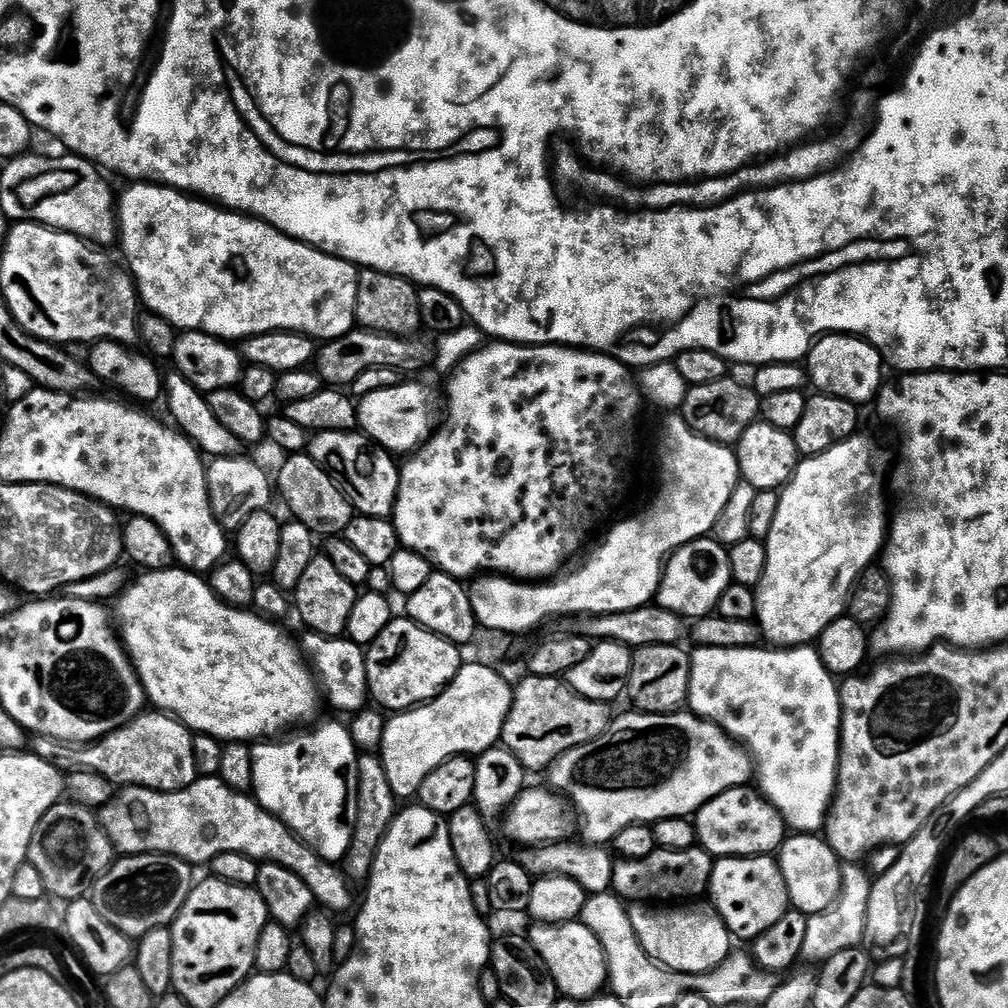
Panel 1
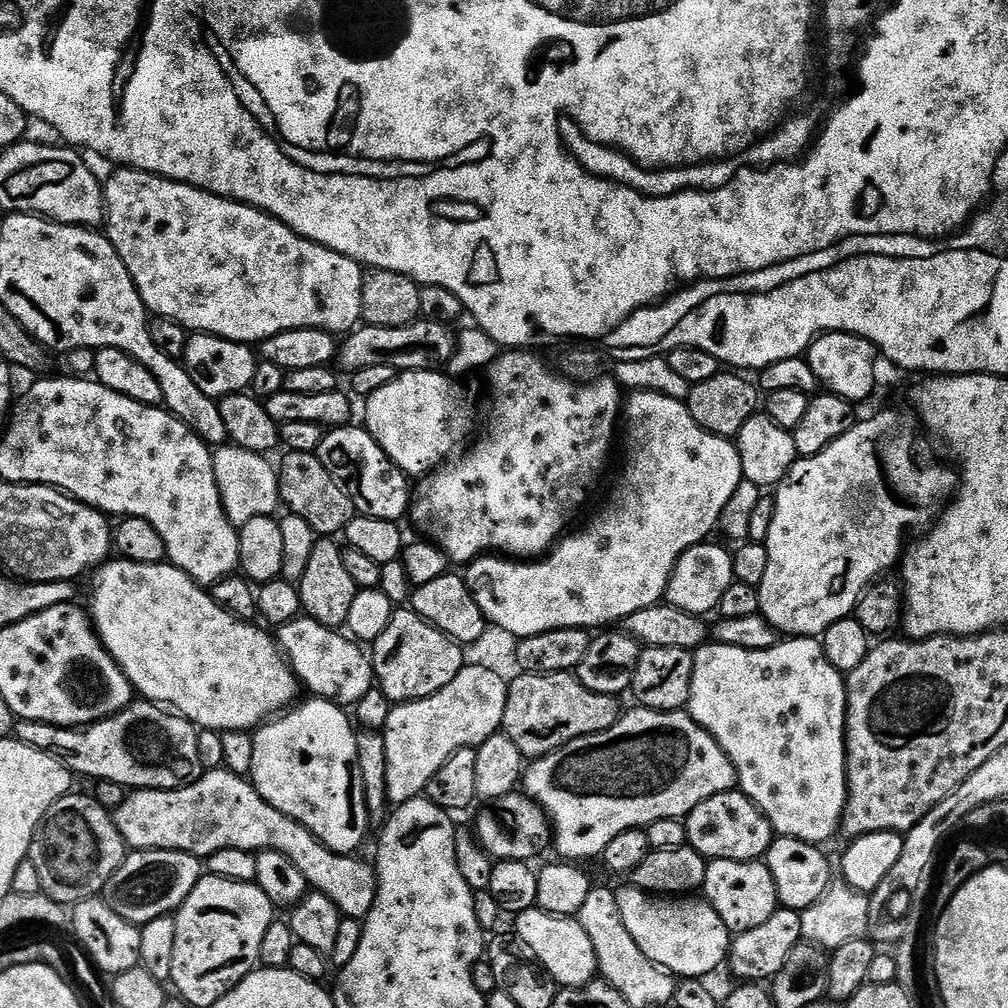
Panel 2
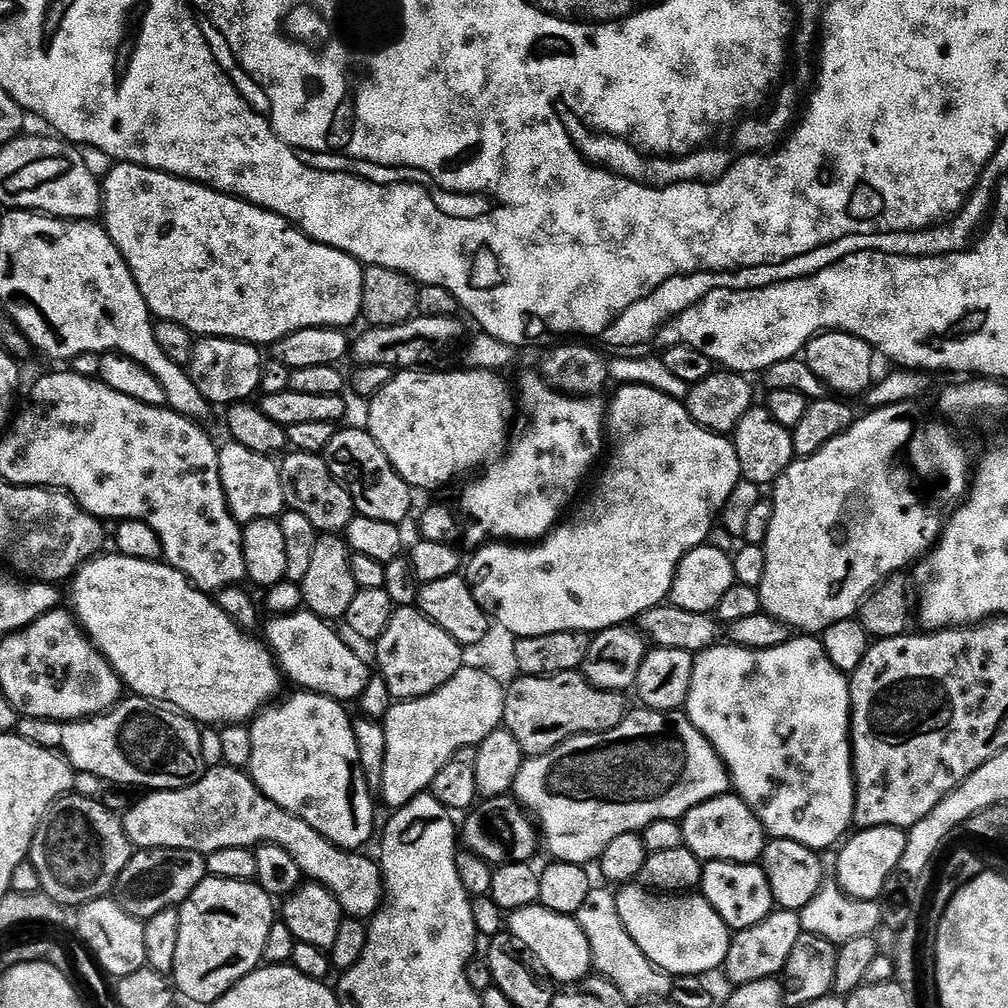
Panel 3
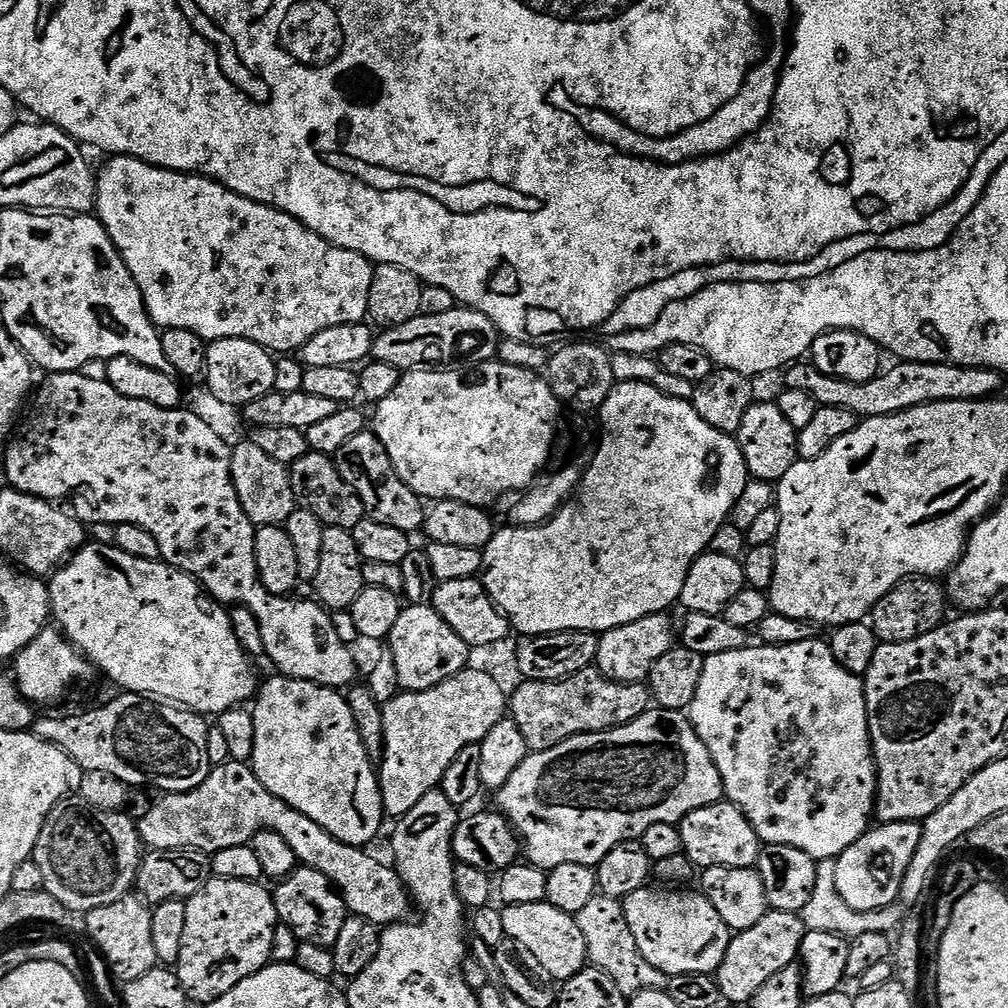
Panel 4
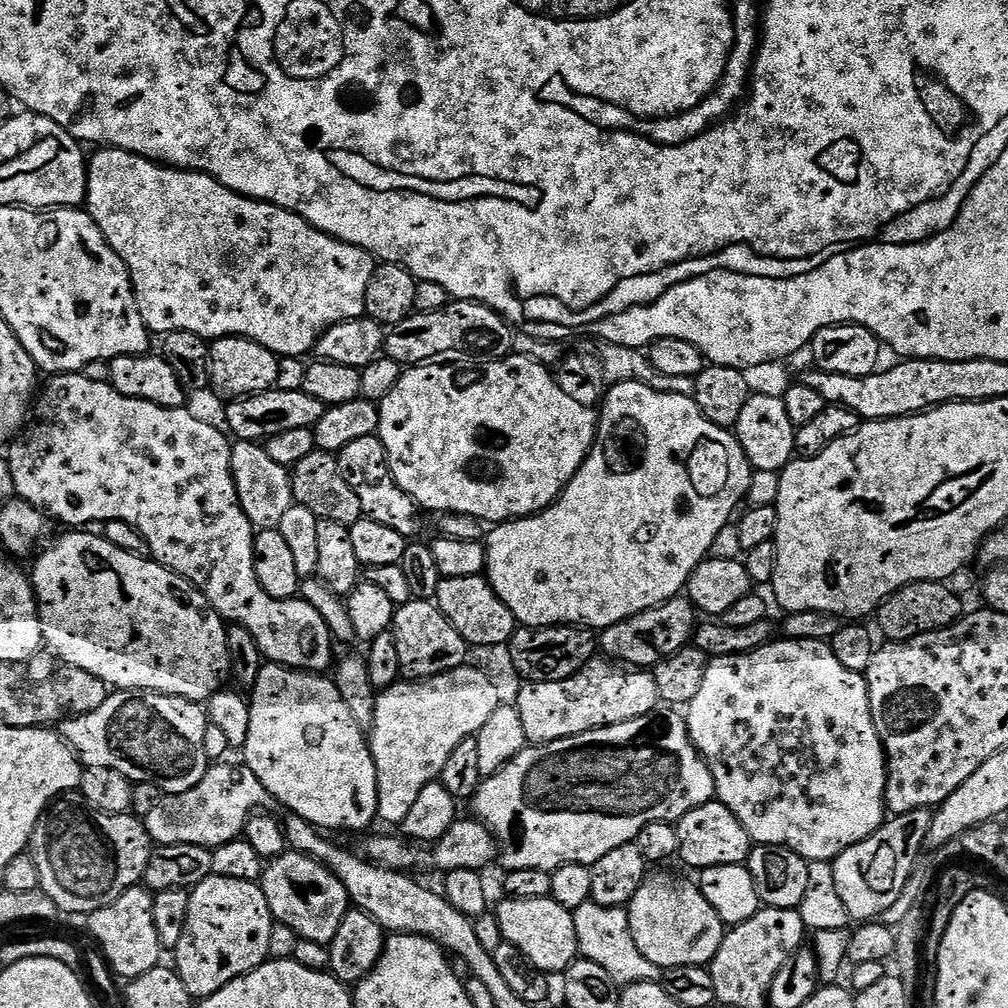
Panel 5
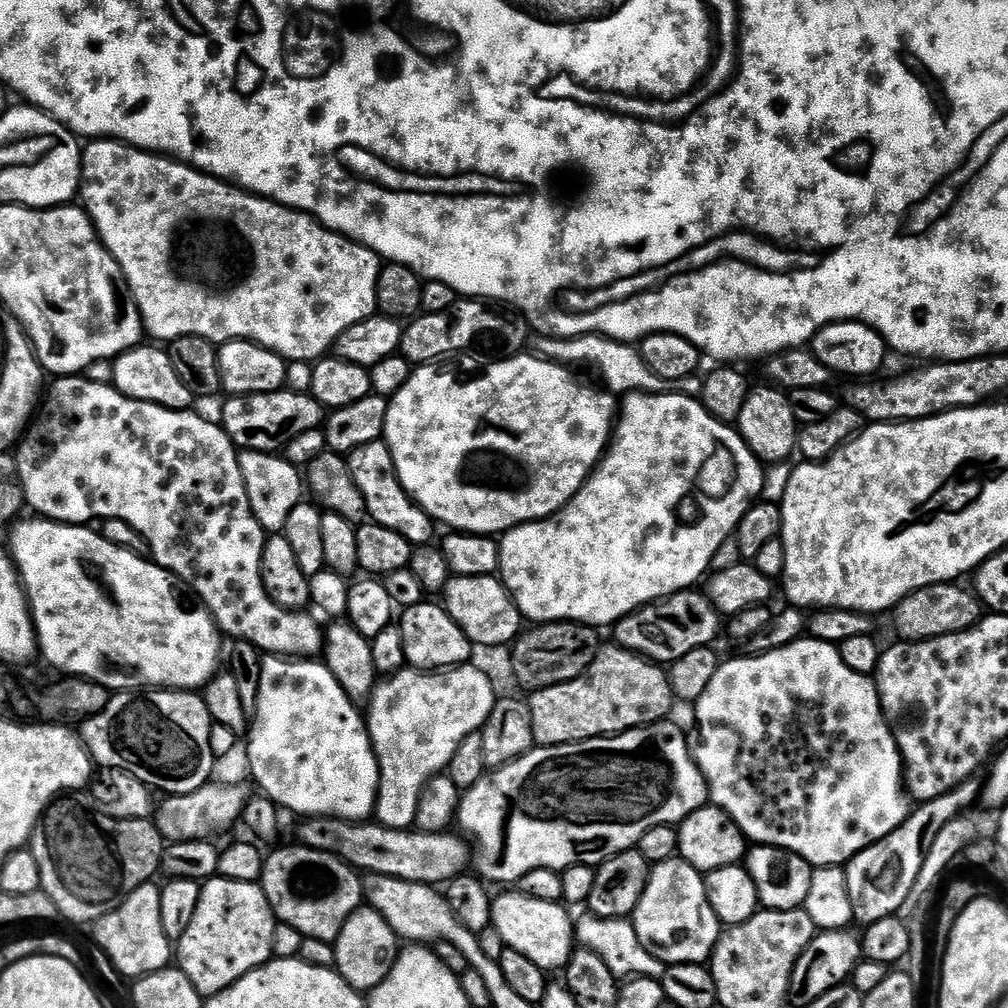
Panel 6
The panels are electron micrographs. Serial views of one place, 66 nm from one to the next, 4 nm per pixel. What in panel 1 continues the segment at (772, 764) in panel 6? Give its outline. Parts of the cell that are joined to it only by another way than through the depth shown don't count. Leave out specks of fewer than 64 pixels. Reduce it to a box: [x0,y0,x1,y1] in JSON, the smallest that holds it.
[687,646,840,833]

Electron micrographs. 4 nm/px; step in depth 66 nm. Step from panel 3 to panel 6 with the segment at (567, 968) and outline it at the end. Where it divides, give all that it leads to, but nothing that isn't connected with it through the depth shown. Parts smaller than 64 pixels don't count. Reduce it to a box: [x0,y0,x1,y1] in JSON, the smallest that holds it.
[491,890,574,969]

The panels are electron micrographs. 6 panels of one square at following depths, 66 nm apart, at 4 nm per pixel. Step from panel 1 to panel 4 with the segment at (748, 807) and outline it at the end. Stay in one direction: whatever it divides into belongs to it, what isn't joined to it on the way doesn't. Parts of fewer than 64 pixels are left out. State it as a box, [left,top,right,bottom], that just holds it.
[679,802,762,869]

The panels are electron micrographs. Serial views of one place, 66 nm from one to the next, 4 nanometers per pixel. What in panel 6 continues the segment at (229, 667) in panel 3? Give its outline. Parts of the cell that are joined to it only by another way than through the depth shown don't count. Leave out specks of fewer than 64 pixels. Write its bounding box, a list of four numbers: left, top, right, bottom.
[10,518,222,690]

